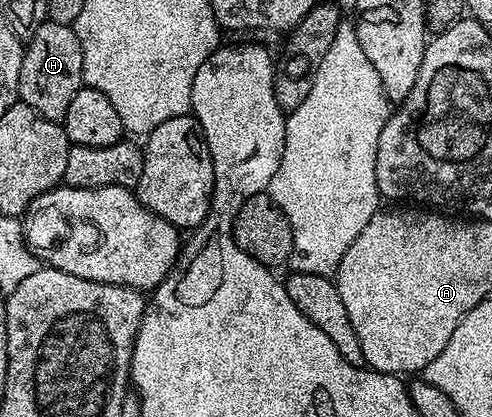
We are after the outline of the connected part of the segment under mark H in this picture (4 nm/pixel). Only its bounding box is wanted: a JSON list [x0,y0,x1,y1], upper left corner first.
[18,21,85,120]

